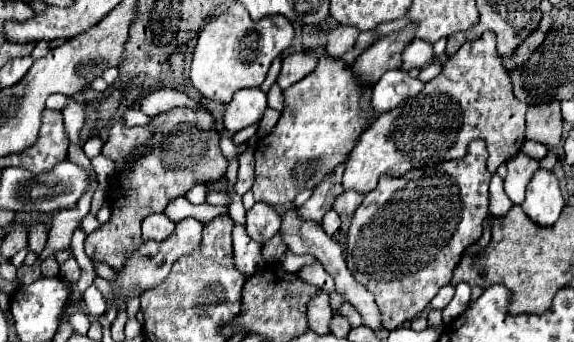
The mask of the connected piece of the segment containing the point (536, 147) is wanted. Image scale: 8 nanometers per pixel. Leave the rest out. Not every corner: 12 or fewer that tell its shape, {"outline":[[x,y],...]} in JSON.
{"outline":[[526,140],[522,152],[542,160],[546,156],[544,144]]}

